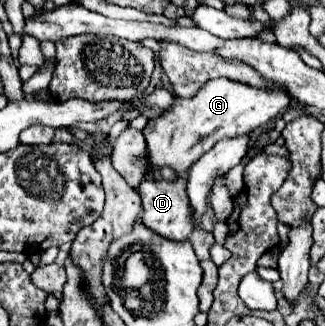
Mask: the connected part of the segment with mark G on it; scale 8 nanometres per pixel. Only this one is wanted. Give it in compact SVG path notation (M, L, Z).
M212 79L192 99L174 99L172 111L160 119L148 121L142 131L148 151L148 179L154 179L162 167L170 167L178 175L184 175L188 167L196 163L196 159L200 159L206 151L210 151L218 141L248 135L250 131L280 115L288 103L290 97L280 87L264 91L230 79Z

